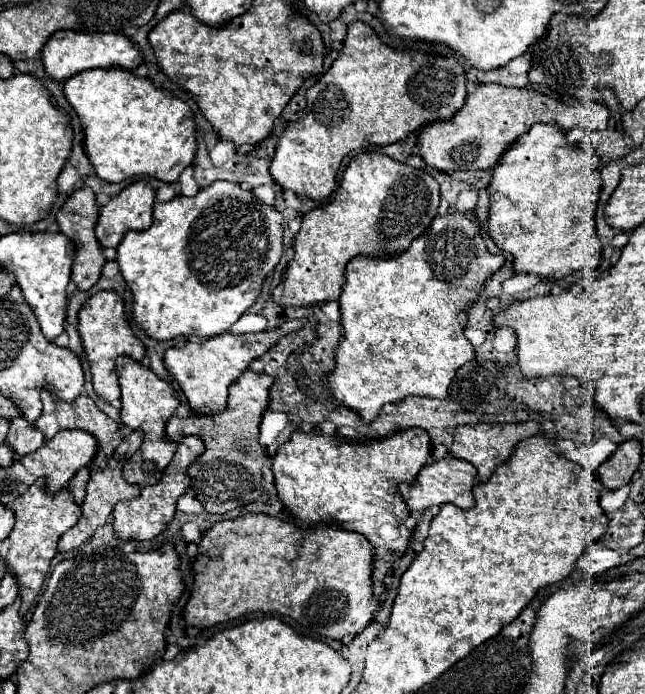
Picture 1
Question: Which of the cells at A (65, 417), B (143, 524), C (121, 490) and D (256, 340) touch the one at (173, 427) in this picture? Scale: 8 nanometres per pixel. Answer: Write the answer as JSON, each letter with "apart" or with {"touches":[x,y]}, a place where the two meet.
{"A":"apart","B":{"touches":[197,458]},"C":"apart","D":{"touches":[226,400]}}

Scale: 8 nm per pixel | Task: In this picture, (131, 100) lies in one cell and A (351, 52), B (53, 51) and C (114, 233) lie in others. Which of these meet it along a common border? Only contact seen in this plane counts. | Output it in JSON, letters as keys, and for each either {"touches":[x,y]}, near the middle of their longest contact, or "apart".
{"A":"apart","B":{"touches":[97,68]},"C":{"touches":[138,178]}}

